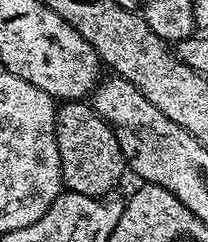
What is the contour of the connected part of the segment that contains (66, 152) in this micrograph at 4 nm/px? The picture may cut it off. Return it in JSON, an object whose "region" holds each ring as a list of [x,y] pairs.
{"region":[[[64,101],[56,109],[56,140],[63,186],[74,193],[107,196],[116,182],[126,175],[124,155],[114,137],[112,127],[88,101]]]}

